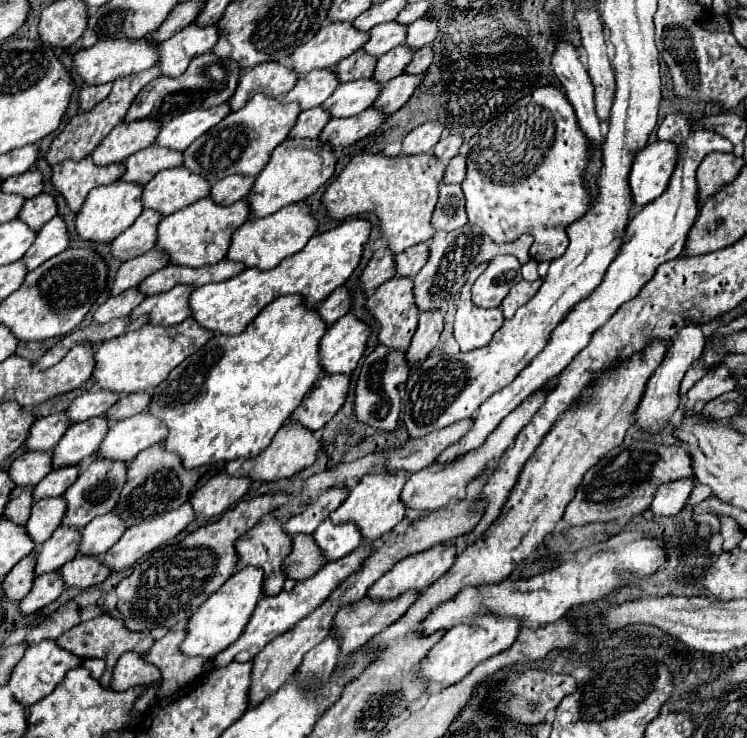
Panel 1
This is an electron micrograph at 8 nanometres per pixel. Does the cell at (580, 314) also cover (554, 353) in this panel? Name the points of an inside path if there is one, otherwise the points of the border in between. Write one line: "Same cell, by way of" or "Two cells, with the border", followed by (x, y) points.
Same cell, by way of (574, 338)

